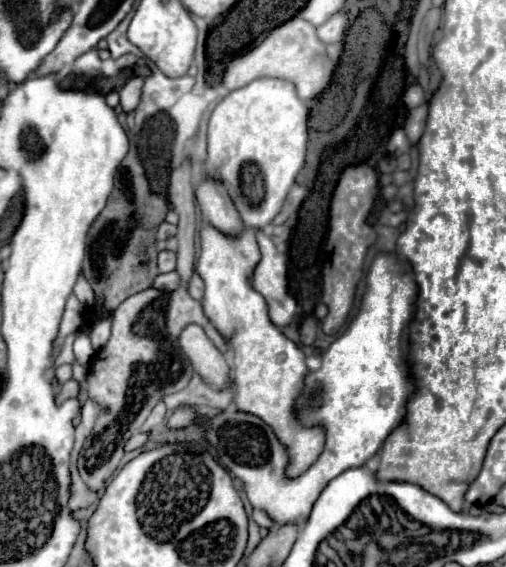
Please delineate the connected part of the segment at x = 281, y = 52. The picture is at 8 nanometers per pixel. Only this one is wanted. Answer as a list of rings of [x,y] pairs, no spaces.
[[[296,16],[280,24],[278,28],[274,28],[266,36],[266,40],[254,50],[230,60],[226,66],[222,84],[228,90],[236,90],[250,84],[254,78],[272,76],[272,78],[282,78],[292,82],[298,88],[298,96],[302,100],[312,100],[314,96],[322,94],[328,88],[334,68],[336,68],[336,62],[326,56],[326,44],[320,42],[316,28],[310,22]]]

